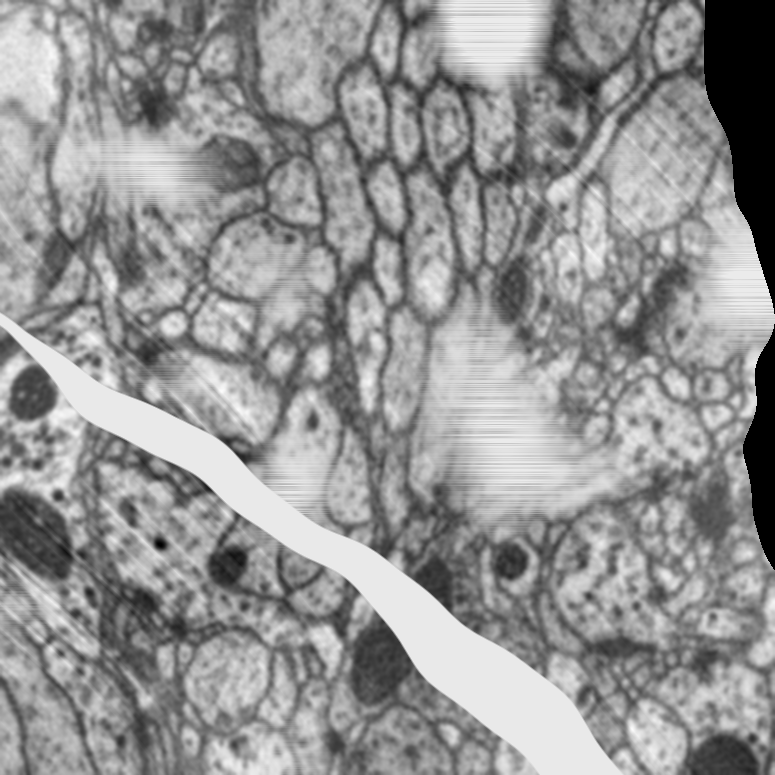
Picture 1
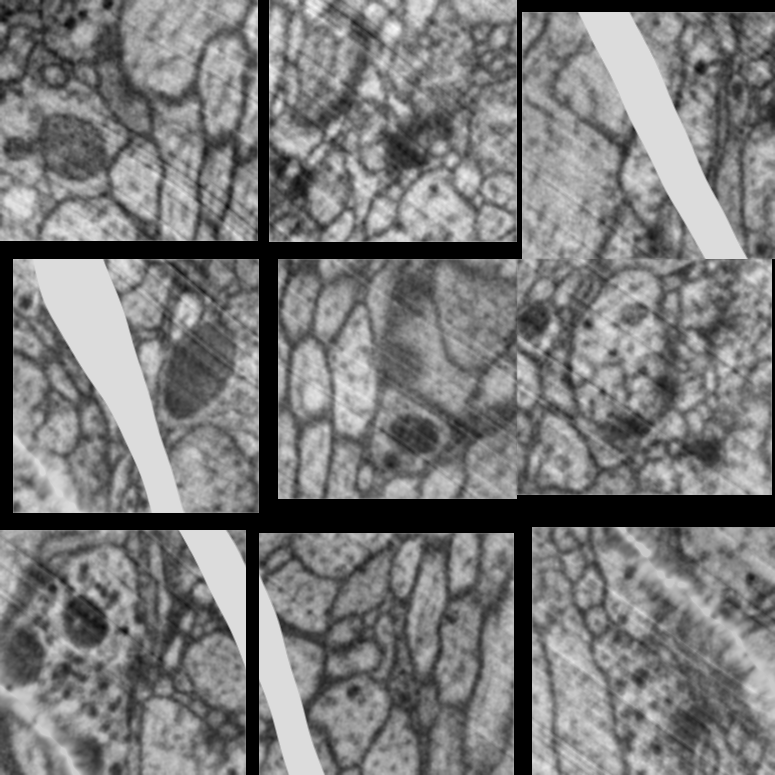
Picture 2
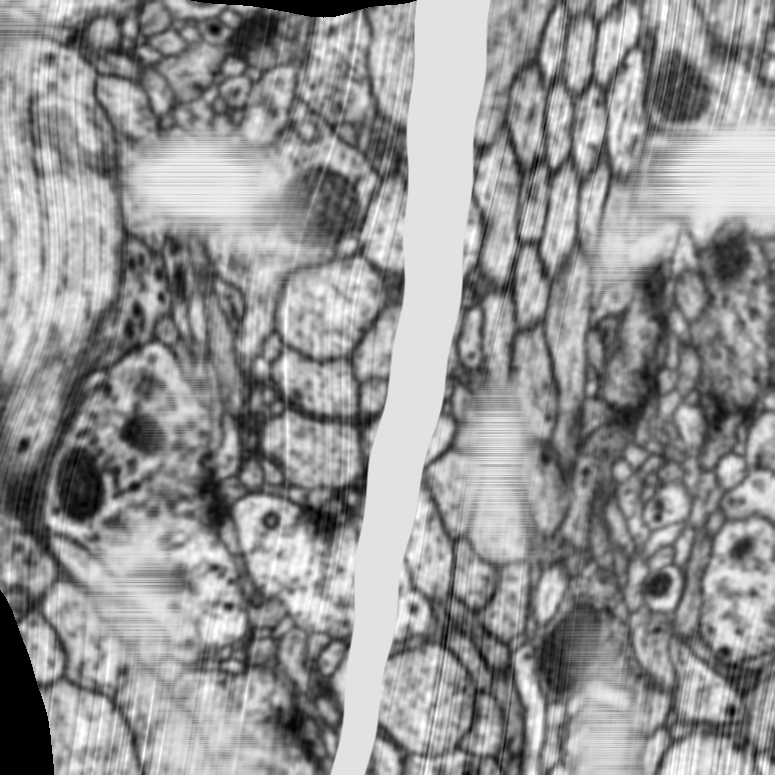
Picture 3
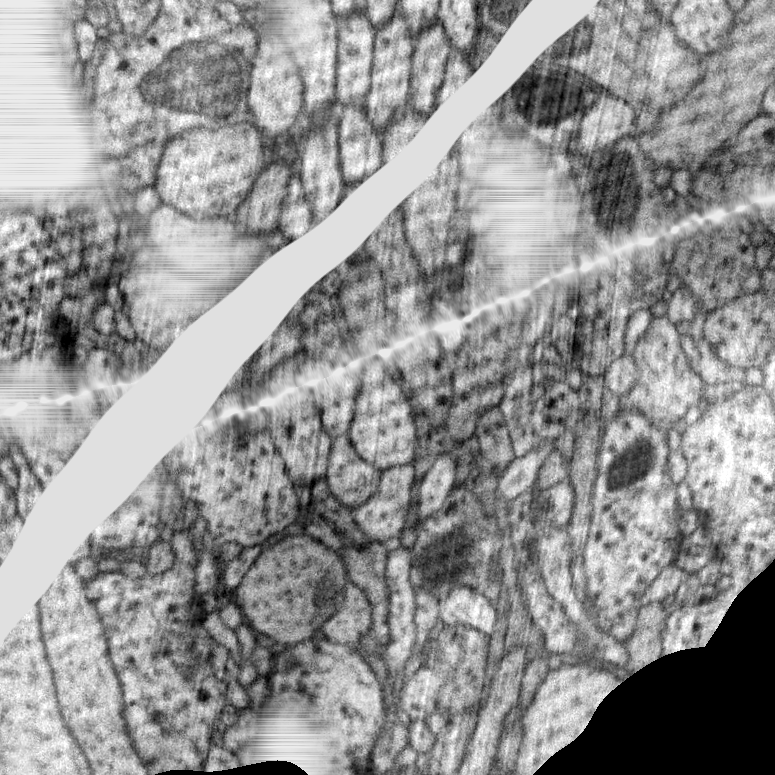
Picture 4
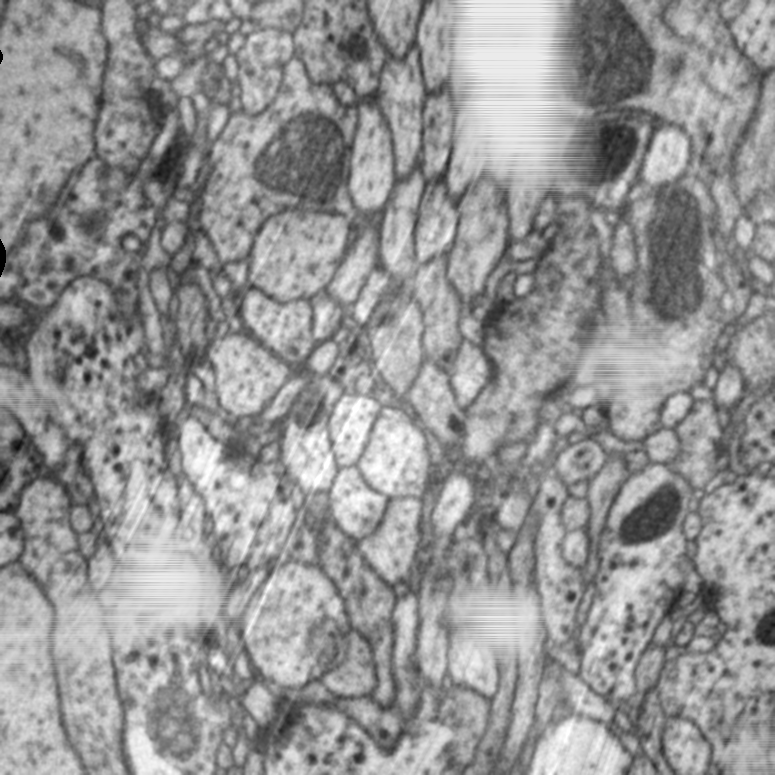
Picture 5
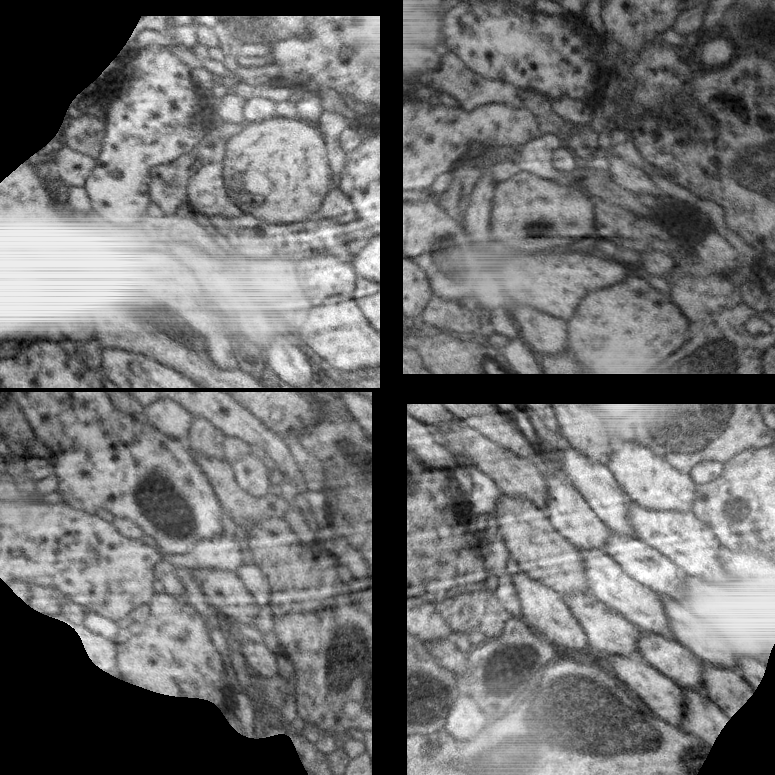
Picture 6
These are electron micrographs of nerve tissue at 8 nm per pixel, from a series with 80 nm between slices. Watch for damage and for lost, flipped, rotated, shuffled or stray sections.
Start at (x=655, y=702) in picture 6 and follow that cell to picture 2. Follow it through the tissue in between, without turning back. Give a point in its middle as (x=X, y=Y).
(x=355, y=377)

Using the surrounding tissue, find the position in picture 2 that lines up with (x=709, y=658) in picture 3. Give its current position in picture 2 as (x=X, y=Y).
(x=575, y=417)

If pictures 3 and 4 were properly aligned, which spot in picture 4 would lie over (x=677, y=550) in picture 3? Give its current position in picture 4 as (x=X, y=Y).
(x=563, y=468)

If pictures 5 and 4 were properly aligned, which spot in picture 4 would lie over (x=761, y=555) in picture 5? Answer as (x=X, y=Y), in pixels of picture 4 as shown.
(x=755, y=491)

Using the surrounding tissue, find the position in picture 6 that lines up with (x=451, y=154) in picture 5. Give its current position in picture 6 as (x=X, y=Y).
(x=604, y=557)

